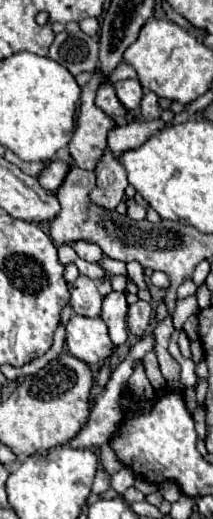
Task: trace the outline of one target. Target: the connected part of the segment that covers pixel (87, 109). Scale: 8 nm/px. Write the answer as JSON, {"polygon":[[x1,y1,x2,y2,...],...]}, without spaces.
{"polygon":[[96,69,96,71,92,71,90,83,82,89,78,127,68,143,68,151,74,159,74,165,80,169,96,167,98,159,102,157,102,153,106,149,106,135,114,127,114,121,94,105,94,95,96,95,102,79,104,79,104,73,100,69]]}

